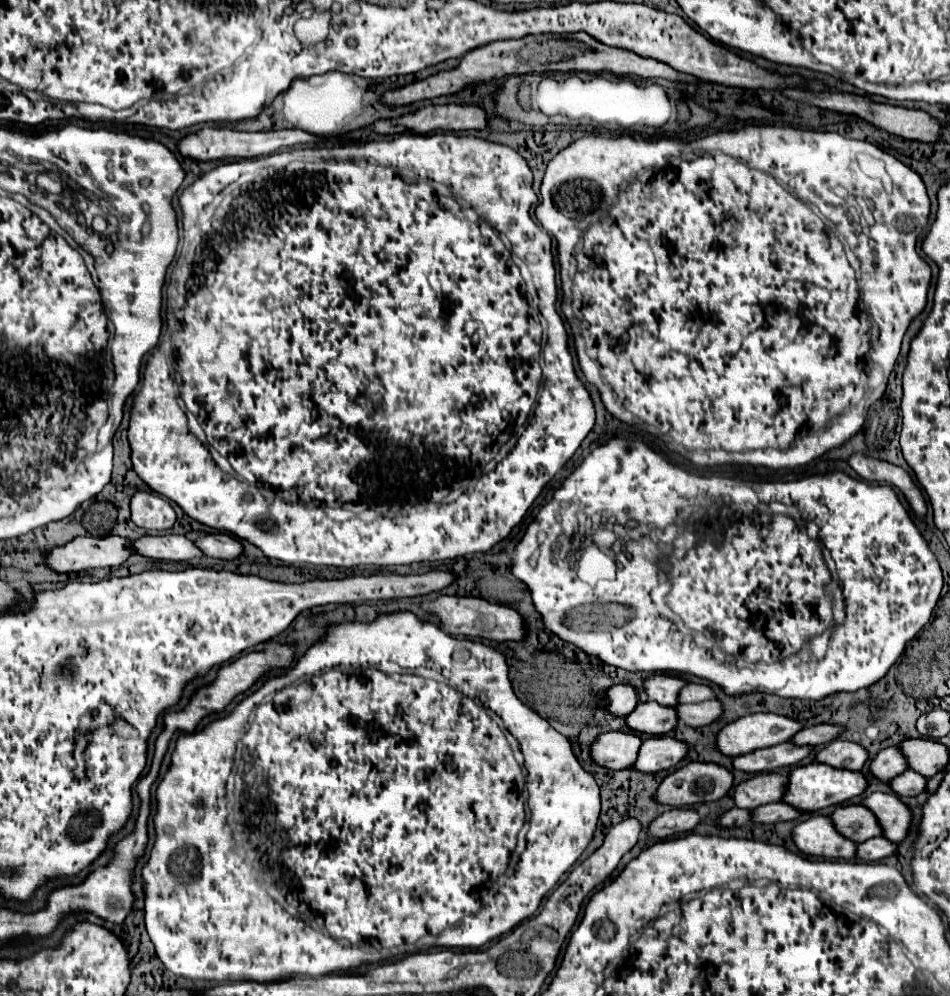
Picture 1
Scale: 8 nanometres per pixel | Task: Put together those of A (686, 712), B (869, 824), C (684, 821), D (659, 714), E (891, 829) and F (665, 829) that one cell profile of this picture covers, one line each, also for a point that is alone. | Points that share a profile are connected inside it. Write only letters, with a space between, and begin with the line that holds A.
A
B
C F
D
E

